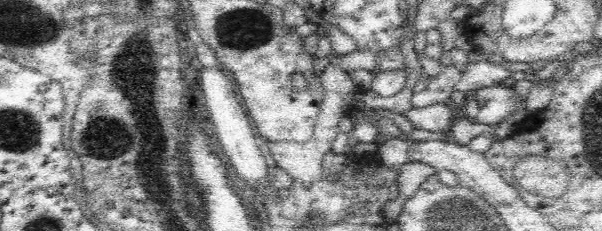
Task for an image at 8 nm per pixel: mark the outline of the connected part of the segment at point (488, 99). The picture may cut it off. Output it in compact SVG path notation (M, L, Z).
M496 85L491 88L481 88L473 92L467 92L467 96L473 96L476 102L485 102L481 111L472 122L485 125L499 123L506 119L515 109L515 92L513 88L503 88Z

